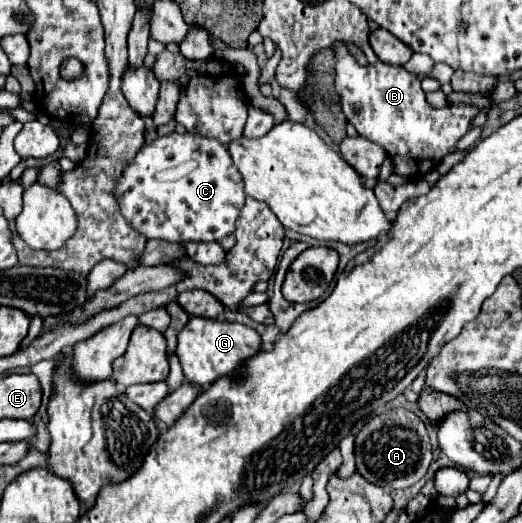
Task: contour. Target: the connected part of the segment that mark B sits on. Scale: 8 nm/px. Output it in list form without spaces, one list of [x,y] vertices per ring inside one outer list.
[[[335,41],[333,51],[335,51],[335,91],[339,95],[339,103],[341,103],[345,117],[357,129],[359,135],[371,139],[373,143],[381,145],[387,151],[387,155],[393,161],[393,173],[399,177],[417,179],[419,173],[431,171],[437,163],[443,161],[443,157],[457,151],[457,141],[471,129],[475,115],[481,111],[473,103],[459,103],[459,105],[447,103],[445,107],[435,109],[427,105],[419,79],[407,73],[403,67],[389,65],[383,61],[377,61],[375,65],[359,65],[353,59],[353,55],[347,51],[343,41],[341,43]]]

